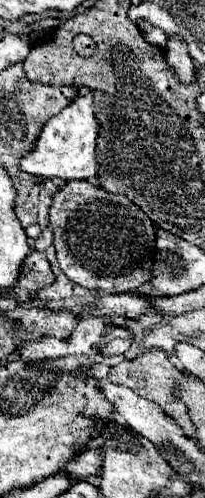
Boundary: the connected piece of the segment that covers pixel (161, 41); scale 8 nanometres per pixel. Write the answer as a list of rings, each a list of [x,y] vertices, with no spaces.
[[[141,21],[139,29],[141,29],[141,33],[143,33],[145,41],[149,41],[149,43],[153,43],[153,45],[161,47],[161,49],[165,49],[167,35],[165,35],[165,31],[163,31],[163,29],[159,29],[159,27],[155,27],[155,25],[147,23],[147,21]]]

